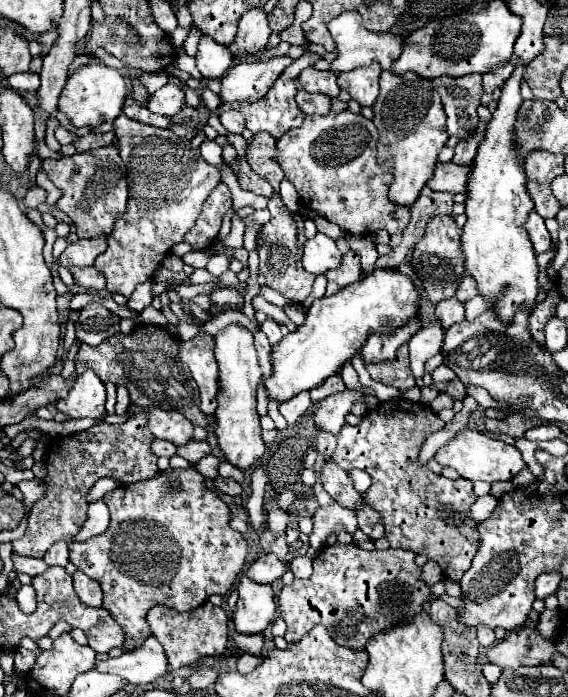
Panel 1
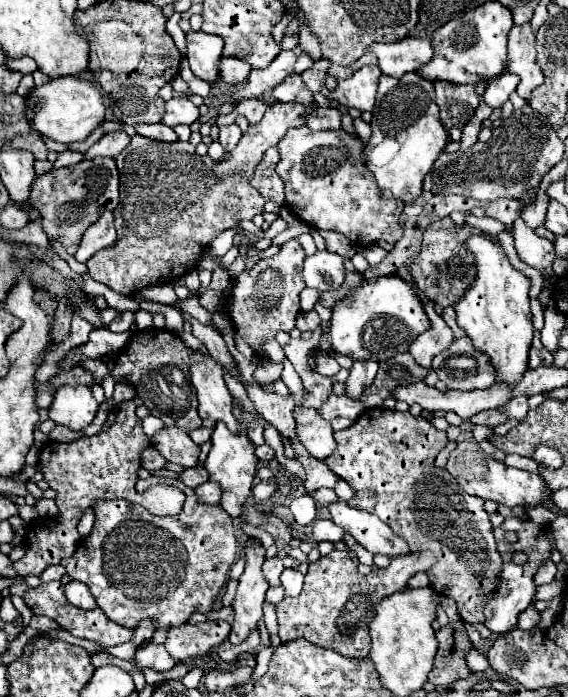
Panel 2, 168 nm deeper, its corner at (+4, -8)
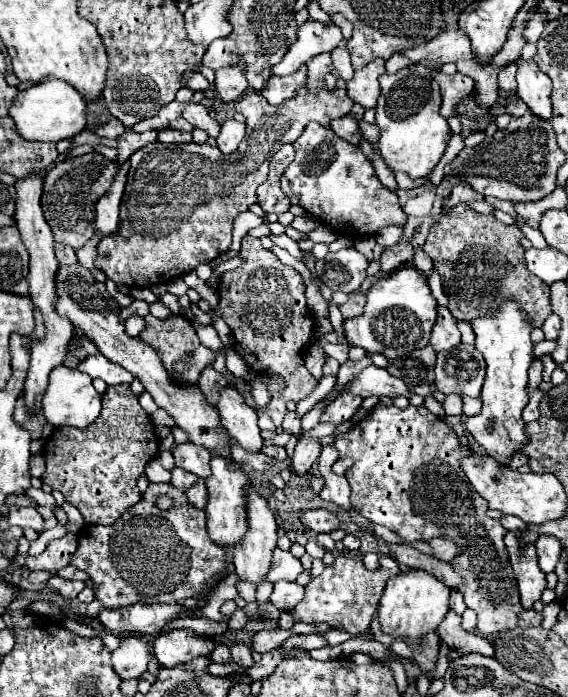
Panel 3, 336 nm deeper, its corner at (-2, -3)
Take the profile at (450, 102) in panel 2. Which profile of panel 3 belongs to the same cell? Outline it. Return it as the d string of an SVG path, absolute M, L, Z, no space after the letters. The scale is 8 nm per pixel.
M434 72L432 78L438 82L440 86L440 92L442 92L442 108L440 108L440 114L444 118L452 118L456 116L456 106L468 98L474 90L474 80L456 72L452 76L448 74L442 74L442 72Z

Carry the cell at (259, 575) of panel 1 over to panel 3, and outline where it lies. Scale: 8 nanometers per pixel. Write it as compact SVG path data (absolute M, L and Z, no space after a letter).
M280 548L274 550L274 556L272 556L272 568L266 576L268 582L278 582L278 580L288 580L288 582L294 582L300 572L302 572L302 564L298 558L294 558L290 552L284 552Z

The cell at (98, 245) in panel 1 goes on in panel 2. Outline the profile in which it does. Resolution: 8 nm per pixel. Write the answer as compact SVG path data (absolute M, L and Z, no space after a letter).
M110 211L100 213L98 221L92 223L82 237L82 243L76 251L76 259L80 263L86 263L96 251L110 247L116 241L116 229L114 229L114 215Z

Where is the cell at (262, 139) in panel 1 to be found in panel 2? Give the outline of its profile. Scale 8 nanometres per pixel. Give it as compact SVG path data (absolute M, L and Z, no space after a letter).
M270 147L264 153L264 159L260 161L260 165L256 167L254 179L250 181L250 185L266 199L266 201L274 201L276 205L284 203L284 187L282 181L278 179L276 173L276 163L280 161L280 153L276 147Z

